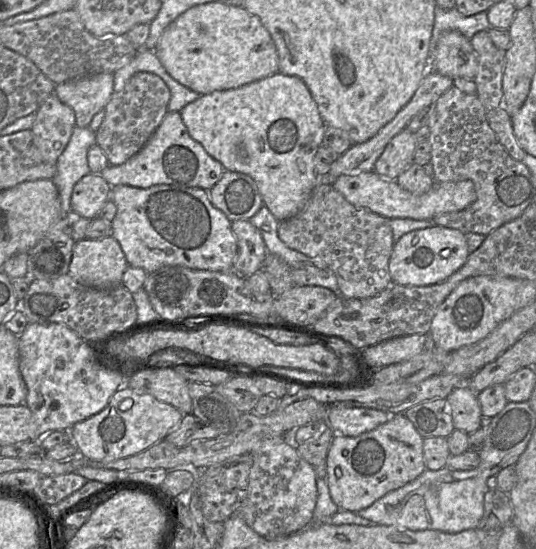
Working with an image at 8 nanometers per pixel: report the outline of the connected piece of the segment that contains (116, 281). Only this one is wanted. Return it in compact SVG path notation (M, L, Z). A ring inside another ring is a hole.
M112 236L77 241L68 274L81 285L111 289L122 283L128 267L120 244Z

